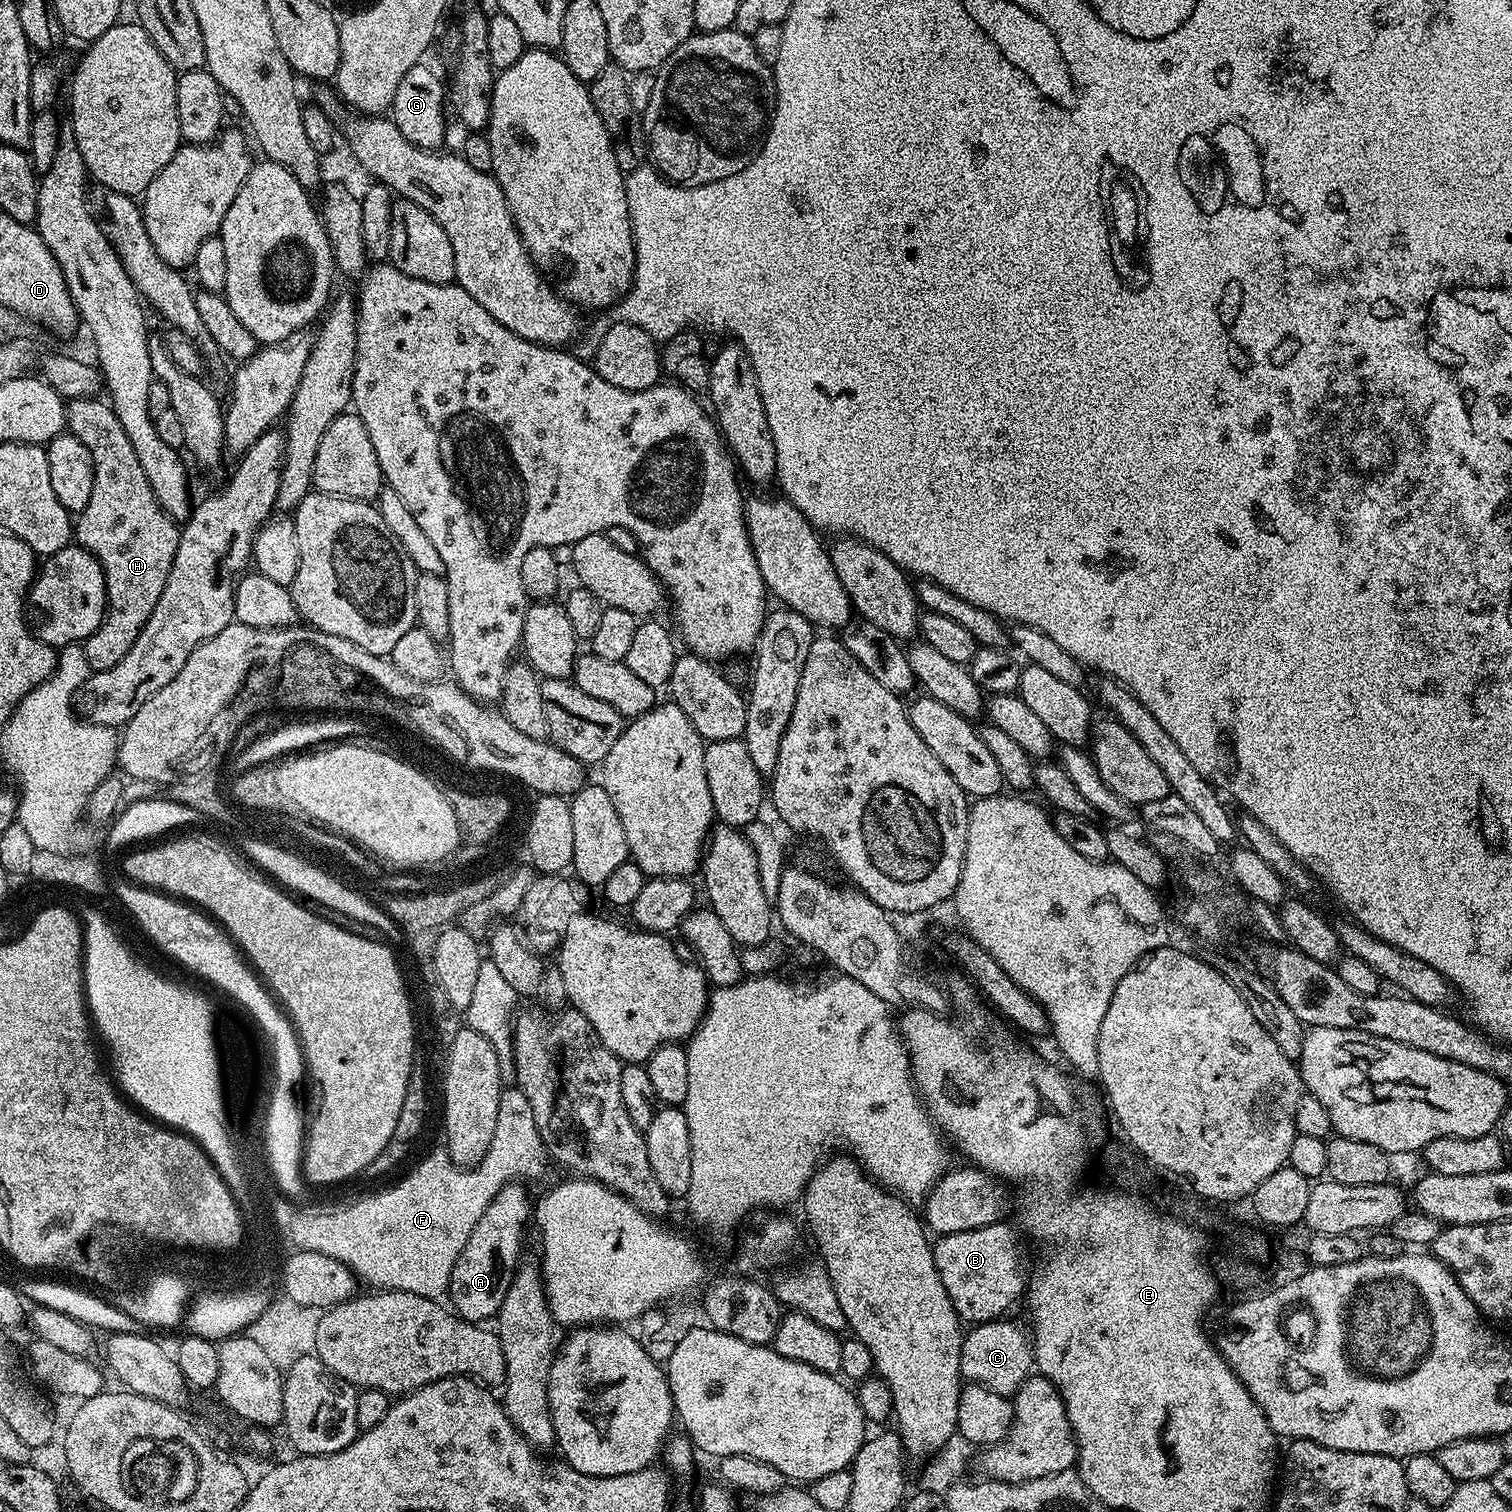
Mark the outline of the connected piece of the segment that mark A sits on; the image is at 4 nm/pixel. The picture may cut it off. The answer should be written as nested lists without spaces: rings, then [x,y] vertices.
[[[513,1182],[502,1186],[502,1190],[494,1194],[490,1206],[486,1206],[486,1214],[478,1218],[478,1226],[474,1226],[474,1231],[470,1233],[466,1246],[462,1246],[462,1254],[458,1254],[458,1262],[454,1262],[446,1296],[447,1299],[452,1299],[451,1307],[463,1320],[491,1321],[502,1306],[502,1298],[506,1298],[506,1290],[510,1290],[512,1274],[522,1259],[520,1243],[524,1240],[524,1227],[527,1224],[529,1227],[530,1224],[530,1200],[528,1204],[528,1192],[522,1185],[523,1183]]]

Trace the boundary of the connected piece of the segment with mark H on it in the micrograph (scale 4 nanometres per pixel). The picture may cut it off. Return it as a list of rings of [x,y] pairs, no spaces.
[[[87,396],[67,401],[66,407],[67,431],[76,436],[78,442],[90,450],[90,458],[94,458],[94,490],[90,490],[90,502],[75,517],[74,540],[80,547],[94,554],[94,558],[98,558],[104,571],[108,609],[104,612],[104,621],[98,630],[83,641],[83,646],[84,657],[92,671],[105,672],[126,658],[130,646],[138,642],[142,626],[146,626],[150,614],[154,614],[154,606],[158,606],[158,598],[162,598],[166,578],[174,566],[180,528],[177,521],[170,519],[166,510],[162,510],[158,498],[154,498],[146,470],[142,470],[142,462],[138,462],[138,454],[134,454],[134,446],[130,446],[130,438],[126,438],[126,430],[122,430],[122,422],[118,422],[111,403],[104,398]]]

